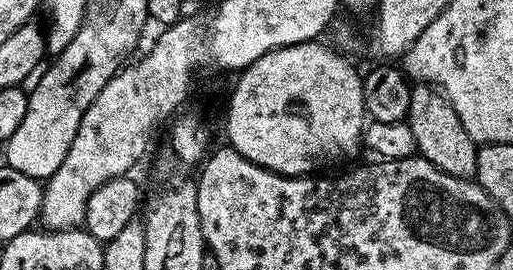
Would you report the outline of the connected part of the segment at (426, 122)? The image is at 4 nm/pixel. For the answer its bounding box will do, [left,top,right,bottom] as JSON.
[406,85,478,179]

